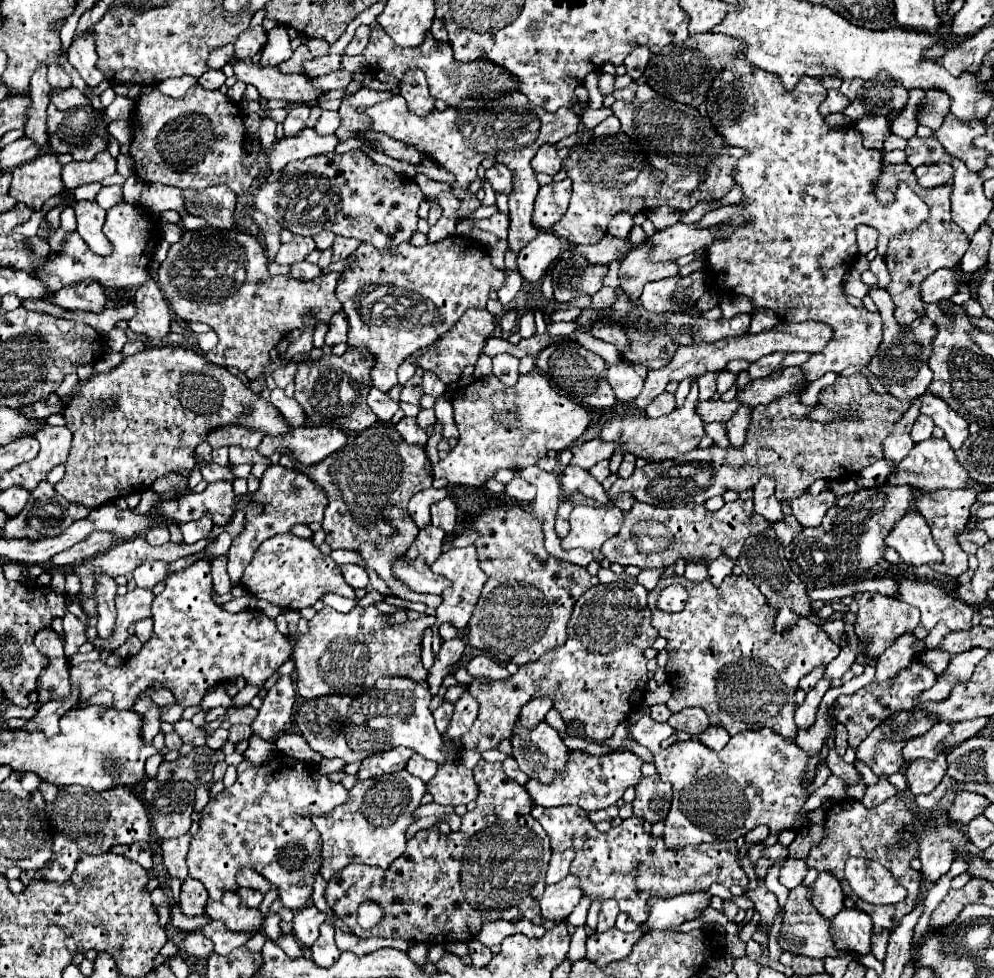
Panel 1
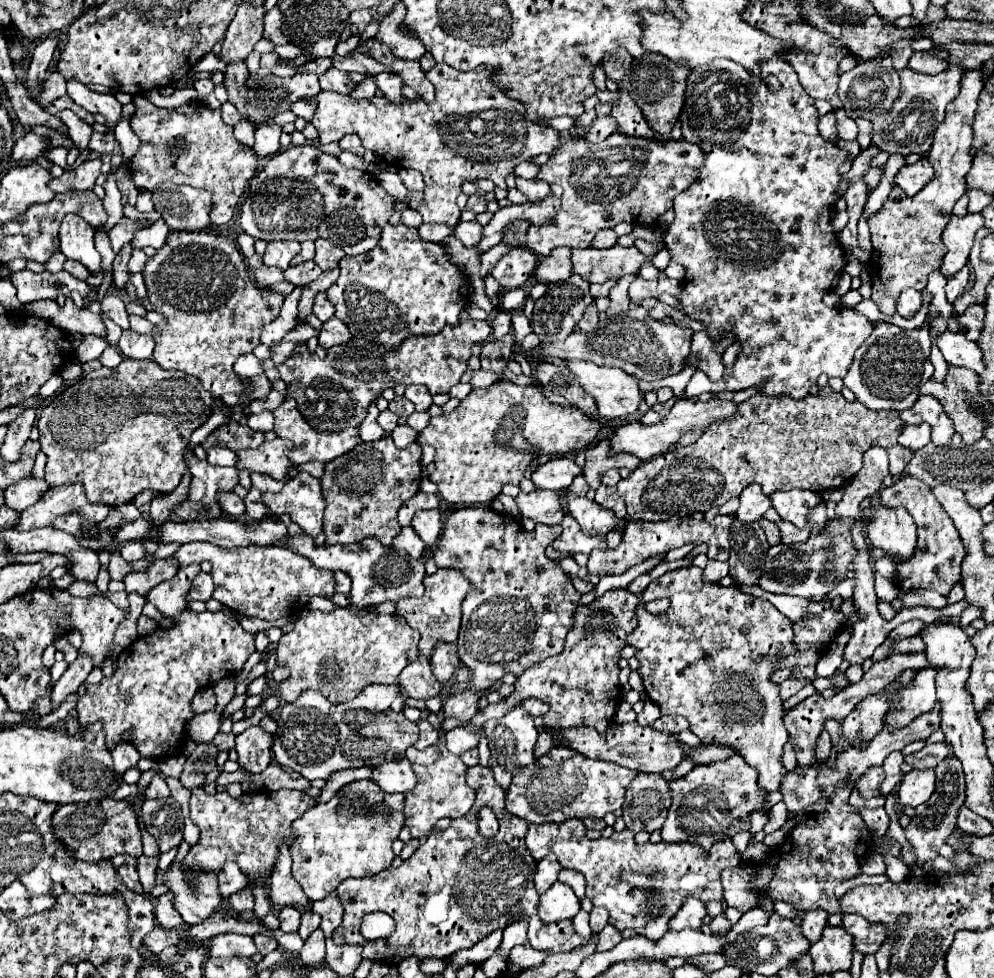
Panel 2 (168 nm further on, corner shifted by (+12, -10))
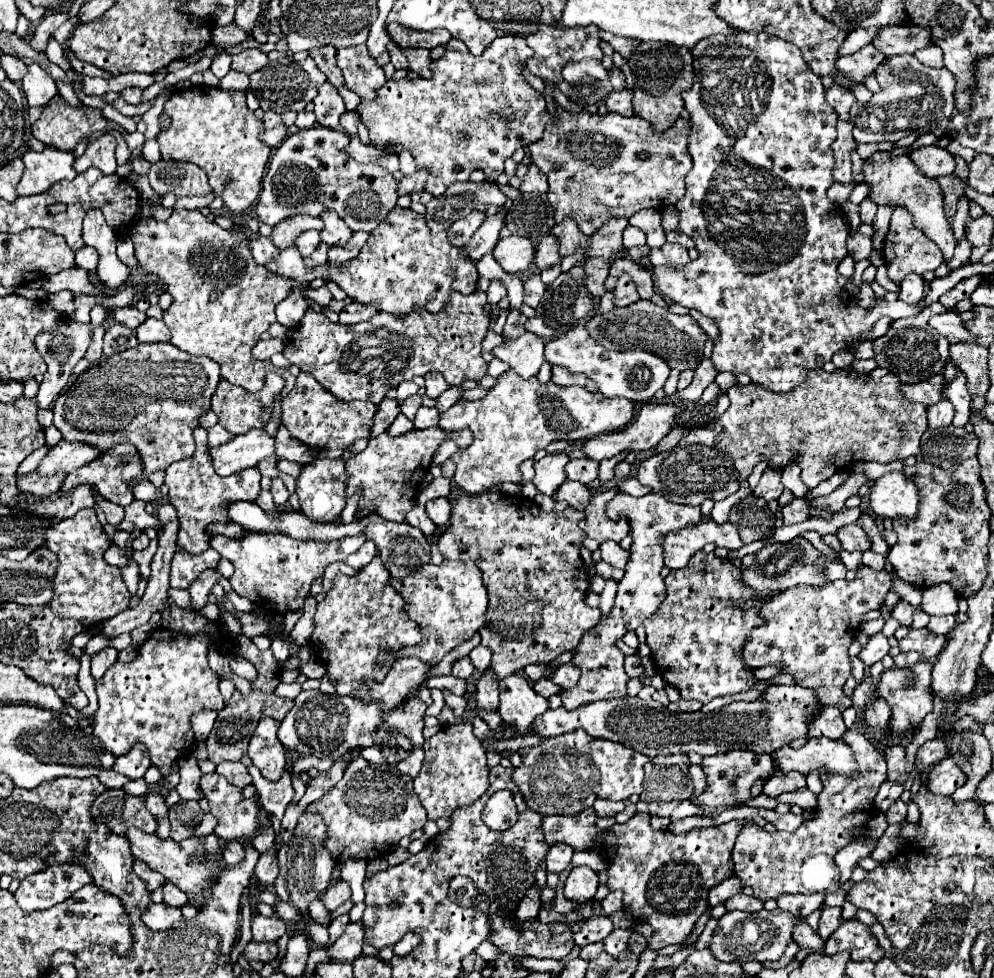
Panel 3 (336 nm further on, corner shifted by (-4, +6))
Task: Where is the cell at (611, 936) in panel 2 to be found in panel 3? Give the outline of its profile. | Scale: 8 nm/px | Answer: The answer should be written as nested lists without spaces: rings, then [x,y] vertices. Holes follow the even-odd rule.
[[[616,928],[616,930],[612,930],[612,934],[604,940],[604,950],[606,950],[610,956],[616,958],[620,952],[626,950],[630,934],[632,934],[630,928]]]

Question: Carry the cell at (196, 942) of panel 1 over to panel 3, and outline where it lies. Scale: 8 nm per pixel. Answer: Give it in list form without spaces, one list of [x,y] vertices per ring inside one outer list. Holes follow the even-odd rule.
[[[148,904],[146,912],[142,916],[142,922],[150,930],[168,930],[178,920],[182,920],[180,910],[164,906],[164,904]]]

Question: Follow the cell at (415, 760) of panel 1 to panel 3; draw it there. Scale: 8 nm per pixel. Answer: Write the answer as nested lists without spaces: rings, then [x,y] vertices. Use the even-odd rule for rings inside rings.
[[[414,698],[404,704],[404,712],[390,712],[390,716],[384,720],[384,724],[380,724],[380,732],[376,732],[376,736],[372,736],[372,740],[374,740],[372,748],[364,748],[362,756],[372,764],[388,764],[388,766],[396,768],[398,772],[414,778],[420,772],[420,766],[424,760],[422,720],[424,720],[426,708],[428,708],[426,702],[422,702],[420,698]]]

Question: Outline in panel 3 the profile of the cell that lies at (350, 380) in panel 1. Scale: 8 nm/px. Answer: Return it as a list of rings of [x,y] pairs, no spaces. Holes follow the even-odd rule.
[[[480,290],[468,296],[452,292],[450,302],[440,312],[424,312],[424,308],[416,308],[408,316],[376,312],[370,320],[352,326],[332,324],[322,312],[308,308],[296,328],[290,330],[282,354],[346,402],[368,400],[380,404],[390,388],[430,370],[440,372],[448,386],[460,386],[464,380],[478,382],[488,370],[488,362],[480,356],[490,322],[484,304],[488,304],[486,294]]]

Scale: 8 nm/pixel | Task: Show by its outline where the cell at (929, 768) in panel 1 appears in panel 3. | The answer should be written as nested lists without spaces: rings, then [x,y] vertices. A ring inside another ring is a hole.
[[[944,758],[928,772],[928,788],[934,794],[952,794],[960,784],[964,784],[966,776],[960,772],[958,764],[952,758]]]

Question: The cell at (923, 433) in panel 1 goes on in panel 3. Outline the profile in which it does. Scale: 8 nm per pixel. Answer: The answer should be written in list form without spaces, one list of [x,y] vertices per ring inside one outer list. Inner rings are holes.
[[[940,400],[940,404],[928,406],[928,428],[950,426],[954,418],[954,406],[950,400]]]

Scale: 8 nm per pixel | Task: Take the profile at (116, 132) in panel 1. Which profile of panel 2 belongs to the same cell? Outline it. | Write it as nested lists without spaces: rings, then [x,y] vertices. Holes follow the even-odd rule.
[[[76,78],[68,82],[68,96],[80,104],[88,112],[100,112],[106,118],[106,132],[110,132],[108,124],[114,124],[122,116],[122,104],[114,98],[114,94],[102,94],[94,92],[88,86],[80,84]]]

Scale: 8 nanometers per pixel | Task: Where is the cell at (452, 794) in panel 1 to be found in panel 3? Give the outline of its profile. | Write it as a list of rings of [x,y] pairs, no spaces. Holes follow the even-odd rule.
[[[470,722],[442,726],[436,736],[424,742],[424,764],[414,778],[414,790],[428,812],[428,820],[450,816],[456,808],[476,802],[488,788],[486,752],[482,742],[474,736]]]

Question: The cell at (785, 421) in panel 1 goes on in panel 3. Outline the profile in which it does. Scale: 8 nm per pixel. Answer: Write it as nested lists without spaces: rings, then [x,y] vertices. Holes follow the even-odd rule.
[[[814,368],[808,372],[808,380],[792,388],[792,392],[768,392],[764,386],[752,382],[748,386],[732,386],[726,394],[730,396],[730,408],[714,420],[708,428],[696,428],[688,436],[684,436],[672,452],[654,454],[644,460],[638,468],[638,480],[644,486],[652,486],[654,492],[662,494],[666,500],[676,504],[700,506],[704,500],[722,500],[736,492],[736,480],[744,480],[750,476],[752,468],[768,460],[772,468],[784,468],[786,464],[798,462],[802,468],[802,480],[808,488],[816,488],[822,480],[828,480],[832,474],[848,468],[852,462],[874,460],[874,462],[892,462],[906,460],[908,456],[920,454],[920,436],[926,426],[926,406],[912,404],[898,390],[900,380],[896,376],[886,374],[880,380],[870,378],[868,374],[860,374],[854,368],[824,372],[822,368]],[[800,452],[798,460],[792,460],[792,454]]]

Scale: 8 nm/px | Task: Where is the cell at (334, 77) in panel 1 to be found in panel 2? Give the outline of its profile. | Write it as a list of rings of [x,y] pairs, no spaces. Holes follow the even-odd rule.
[[[330,68],[326,74],[320,76],[320,88],[322,90],[334,90],[338,94],[350,94],[356,88],[356,84],[346,76],[346,72]]]

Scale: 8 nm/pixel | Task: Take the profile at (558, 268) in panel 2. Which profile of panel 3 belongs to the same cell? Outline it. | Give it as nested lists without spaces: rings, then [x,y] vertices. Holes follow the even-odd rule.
[[[544,236],[540,242],[538,242],[538,246],[536,246],[536,260],[534,260],[534,264],[536,264],[536,268],[540,268],[540,270],[546,270],[546,268],[550,268],[552,264],[556,264],[560,260],[560,254],[558,254],[558,240],[556,240],[556,236]]]

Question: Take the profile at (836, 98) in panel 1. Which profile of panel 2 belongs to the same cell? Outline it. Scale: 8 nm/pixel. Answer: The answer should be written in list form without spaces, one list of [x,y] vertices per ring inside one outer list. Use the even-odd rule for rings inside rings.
[[[828,112],[828,114],[820,116],[818,132],[820,132],[826,140],[830,140],[830,142],[834,142],[834,140],[836,140],[836,118],[834,118],[834,114],[832,114],[832,112]]]

